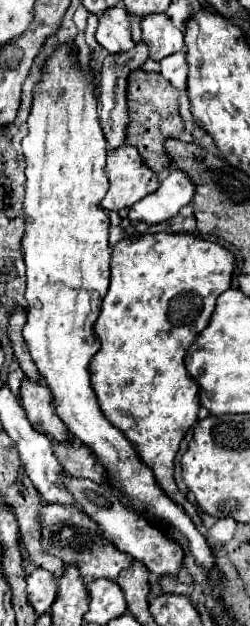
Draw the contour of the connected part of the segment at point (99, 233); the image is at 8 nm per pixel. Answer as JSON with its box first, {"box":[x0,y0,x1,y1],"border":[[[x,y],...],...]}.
{"box":[21,44,227,600],"border":[[[59,44],[53,50],[41,68],[41,80],[33,88],[33,104],[29,108],[27,118],[29,134],[23,138],[23,154],[27,160],[25,176],[25,232],[21,238],[21,250],[27,266],[27,324],[23,326],[23,338],[29,346],[31,358],[37,364],[41,380],[47,384],[53,396],[53,406],[57,416],[67,426],[69,434],[83,442],[95,456],[97,464],[103,466],[107,484],[123,498],[123,502],[143,516],[147,522],[159,526],[161,530],[179,532],[185,536],[189,550],[195,558],[195,564],[205,568],[211,574],[217,574],[211,582],[223,600],[223,590],[227,586],[227,578],[217,570],[215,554],[209,548],[205,536],[195,528],[193,520],[185,514],[185,510],[175,504],[169,496],[163,494],[159,484],[153,478],[151,468],[139,458],[137,450],[129,442],[123,432],[107,422],[103,416],[95,392],[91,388],[91,372],[89,364],[99,350],[99,340],[95,334],[95,320],[101,312],[101,302],[109,288],[109,260],[111,260],[111,246],[109,246],[109,216],[99,208],[107,192],[107,176],[103,172],[105,156],[107,156],[107,140],[103,136],[103,128],[99,124],[99,98],[97,98],[97,84],[95,74],[91,68],[85,68],[79,60],[77,48],[69,44]]]}

